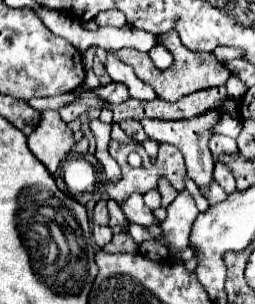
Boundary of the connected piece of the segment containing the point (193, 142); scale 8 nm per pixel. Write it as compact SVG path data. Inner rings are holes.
M228 98L228 102L224 102L224 106L220 110L208 110L208 114L196 116L196 118L188 118L188 120L172 120L172 122L162 122L162 120L144 120L142 126L148 134L148 138L158 140L158 142L168 142L174 144L176 148L180 148L184 160L186 160L186 172L188 176L196 182L196 186L202 190L212 182L212 168L214 168L214 156L208 148L210 136L214 134L216 124L220 122L220 118L228 114L228 116L236 116L238 114L238 102L234 98Z

